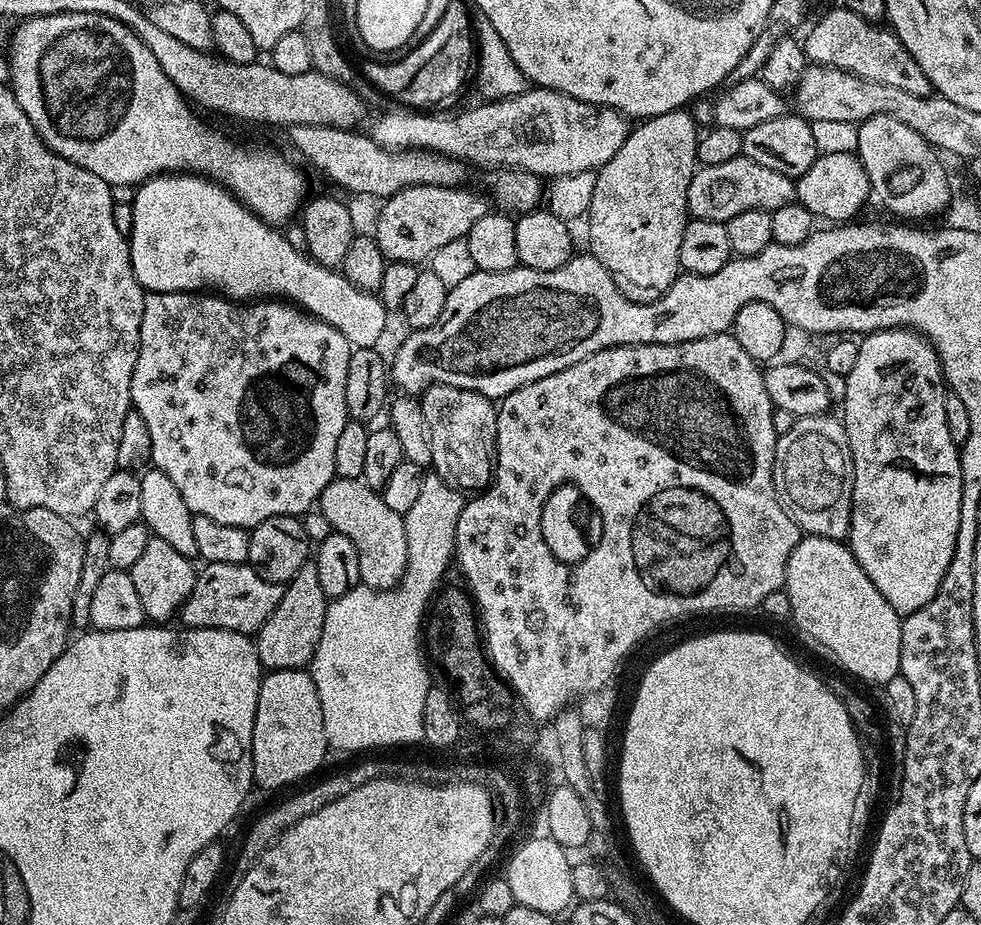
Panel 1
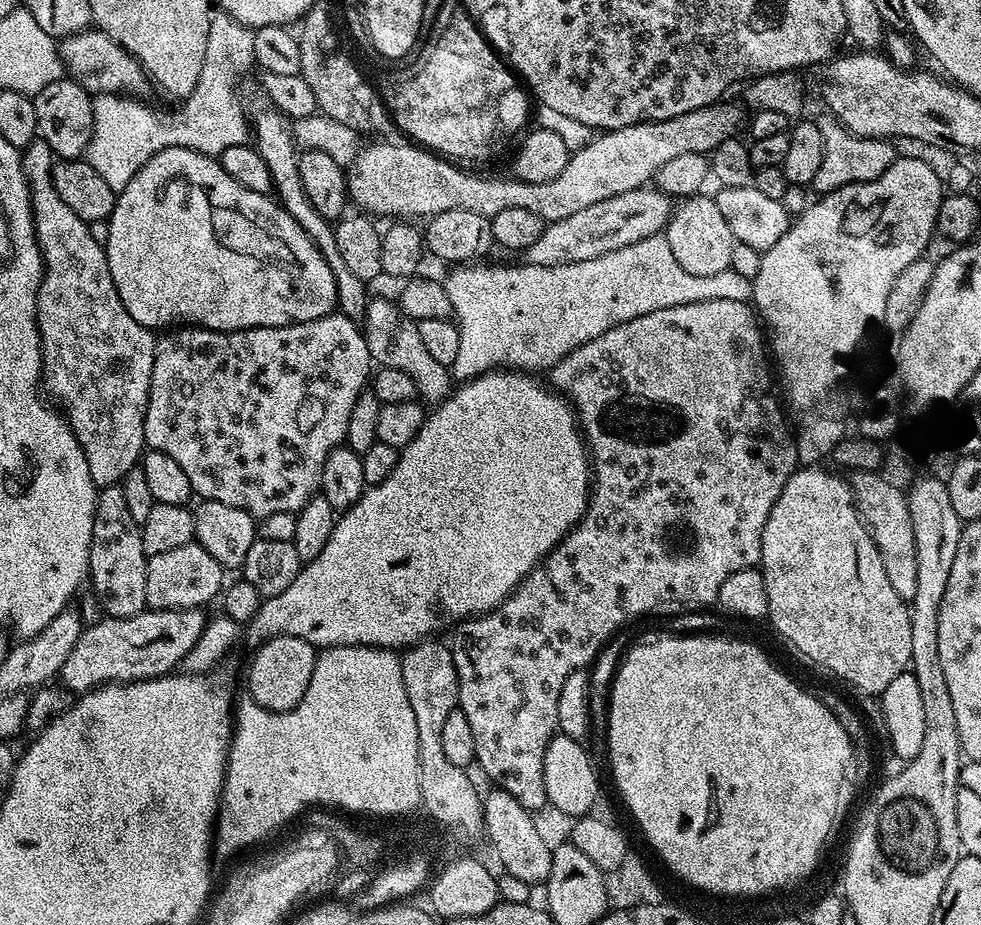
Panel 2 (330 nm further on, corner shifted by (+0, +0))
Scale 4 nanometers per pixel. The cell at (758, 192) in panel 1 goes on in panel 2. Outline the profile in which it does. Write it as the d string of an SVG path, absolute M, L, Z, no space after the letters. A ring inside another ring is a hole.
M655 186L635 188L614 198L594 202L594 206L578 210L578 214L570 214L570 218L545 223L534 246L522 253L523 259L534 266L558 266L586 262L586 258L598 258L602 254L610 254L610 250L622 250L622 246L661 235L668 227L673 207L673 197Z

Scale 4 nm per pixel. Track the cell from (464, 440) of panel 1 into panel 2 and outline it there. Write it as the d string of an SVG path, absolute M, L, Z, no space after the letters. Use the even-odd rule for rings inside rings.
M369 299L368 312L362 323L364 341L373 361L381 368L397 368L406 370L410 378L414 378L414 386L421 401L435 406L441 400L447 400L453 391L453 373L449 365L438 362L426 350L422 338L418 335L416 321L400 311L399 303L388 300Z

